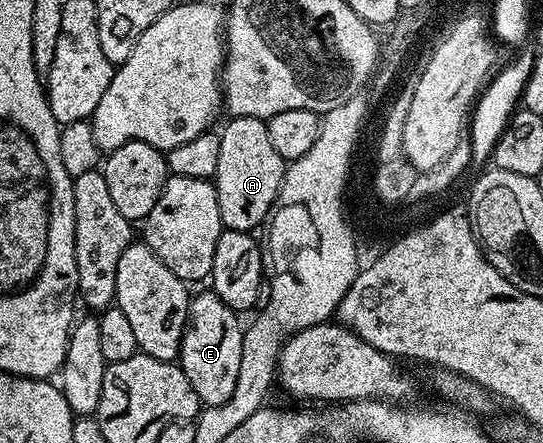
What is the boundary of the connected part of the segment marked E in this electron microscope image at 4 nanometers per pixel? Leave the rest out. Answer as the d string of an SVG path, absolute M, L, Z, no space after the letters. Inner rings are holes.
M205 289L192 296L189 301L189 323L181 338L179 366L181 371L191 381L191 389L201 398L205 407L218 407L235 393L235 381L239 377L239 361L243 358L243 323L240 323L238 312L230 309L211 289Z

